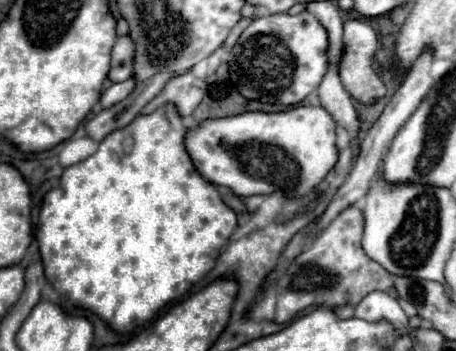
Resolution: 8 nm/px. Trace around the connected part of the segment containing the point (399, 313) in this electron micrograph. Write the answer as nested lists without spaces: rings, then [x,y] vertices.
[[[374,290],[370,294],[366,294],[358,306],[356,306],[356,318],[368,320],[368,322],[376,322],[376,320],[388,320],[392,322],[402,334],[410,334],[410,326],[408,326],[408,316],[404,314],[404,310],[400,308],[398,300],[392,298],[388,292],[380,292]]]

